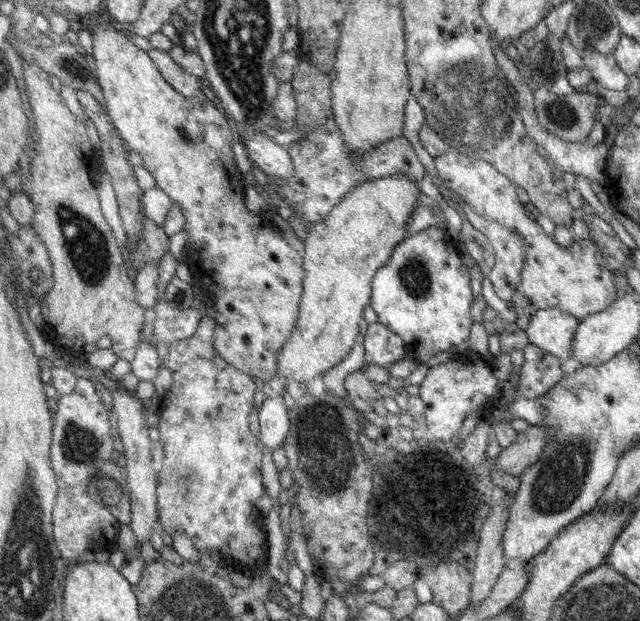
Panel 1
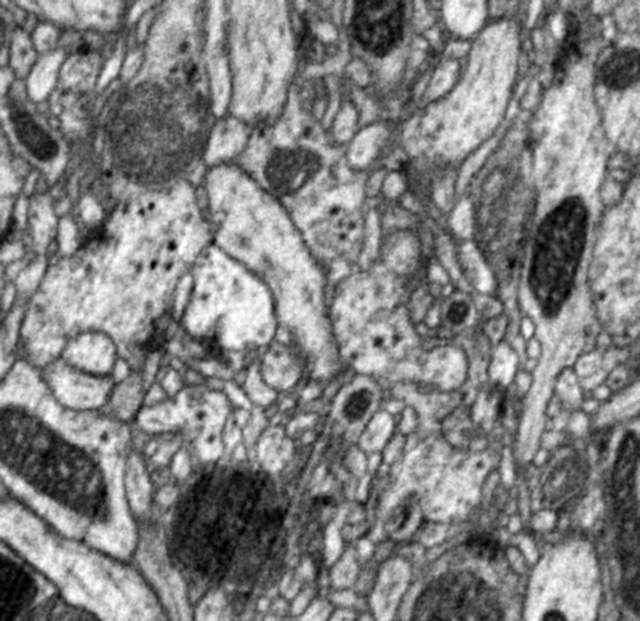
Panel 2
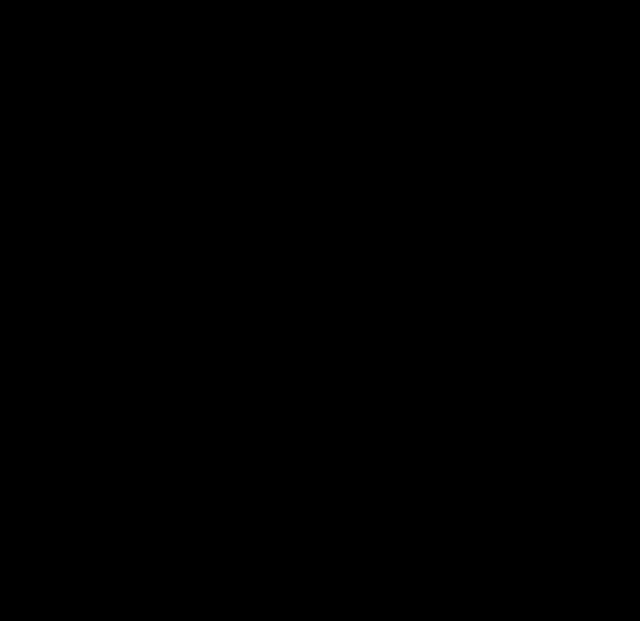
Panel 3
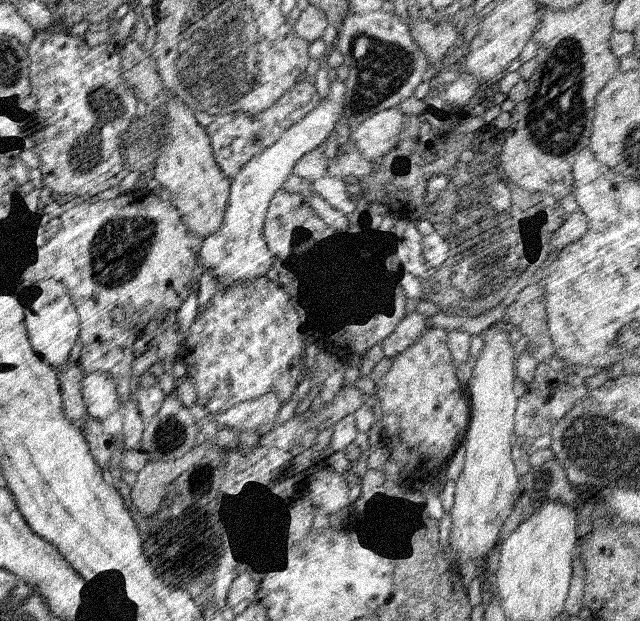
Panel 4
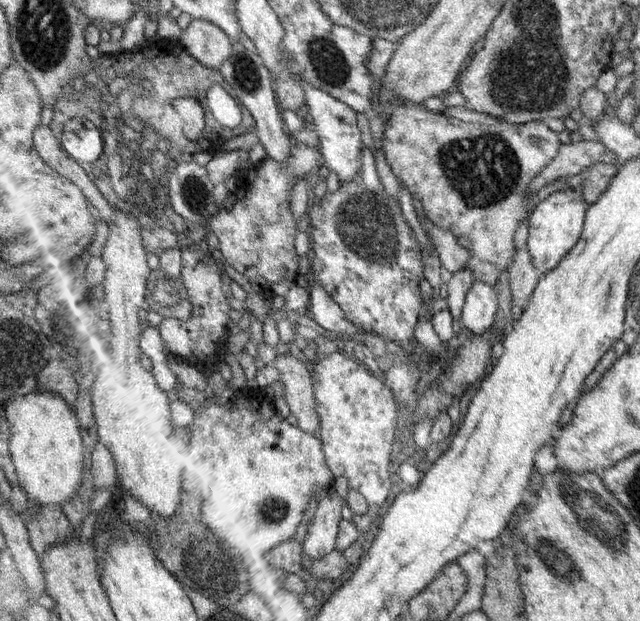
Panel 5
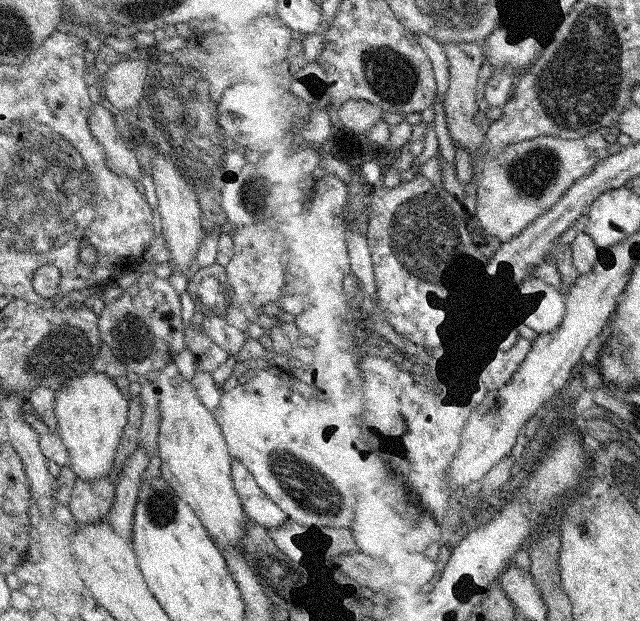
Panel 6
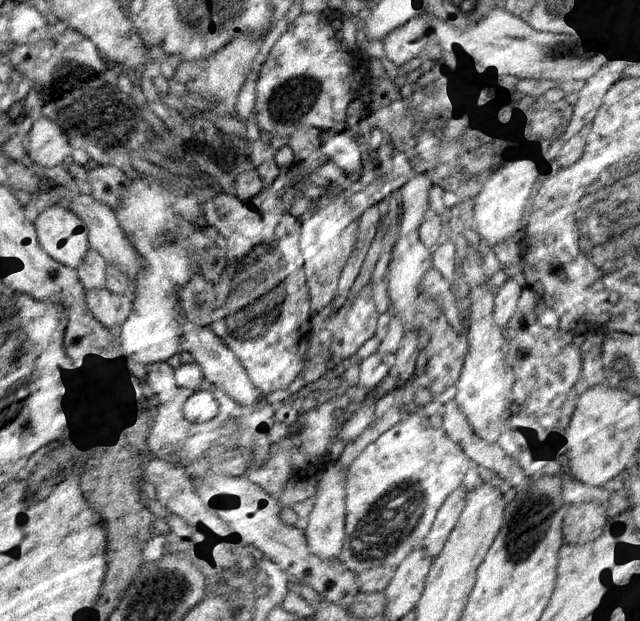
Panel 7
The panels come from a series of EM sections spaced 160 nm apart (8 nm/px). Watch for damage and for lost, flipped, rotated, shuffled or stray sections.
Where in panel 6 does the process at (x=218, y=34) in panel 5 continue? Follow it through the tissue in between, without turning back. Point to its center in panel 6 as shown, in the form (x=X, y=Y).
(x=266, y=38)

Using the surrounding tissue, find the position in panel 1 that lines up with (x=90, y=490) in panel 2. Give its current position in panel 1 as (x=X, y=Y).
(x=574, y=451)

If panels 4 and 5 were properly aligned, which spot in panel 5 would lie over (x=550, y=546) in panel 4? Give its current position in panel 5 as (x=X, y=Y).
(x=45, y=452)

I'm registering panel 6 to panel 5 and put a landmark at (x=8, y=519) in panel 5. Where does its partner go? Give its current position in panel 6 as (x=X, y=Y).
(x=60, y=523)

